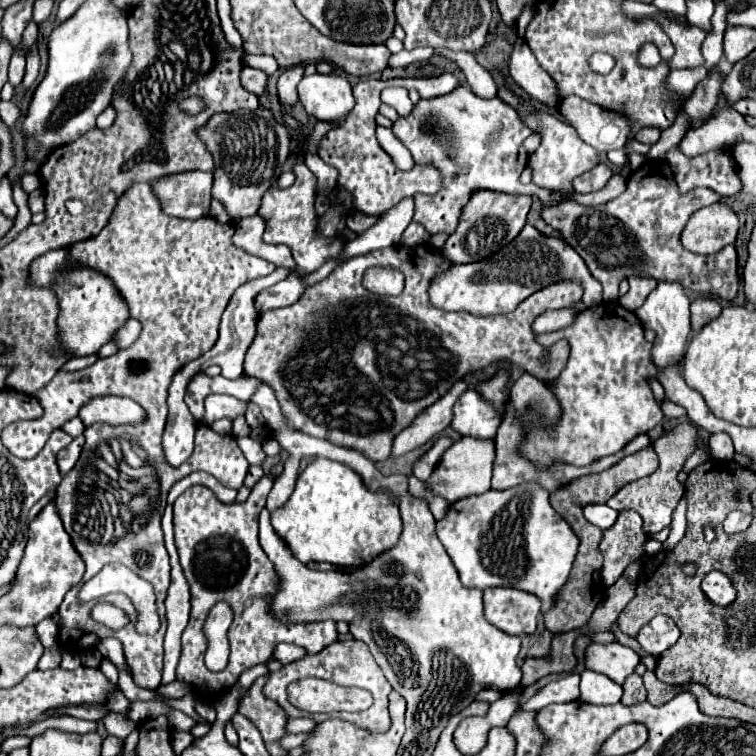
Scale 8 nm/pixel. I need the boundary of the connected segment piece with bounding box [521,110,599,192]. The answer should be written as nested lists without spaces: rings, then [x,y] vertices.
[[[535,110],[533,114],[521,116],[521,120],[531,128],[531,132],[541,136],[541,146],[535,152],[535,162],[529,162],[533,170],[533,184],[541,188],[549,188],[549,190],[571,192],[573,176],[581,175],[599,163],[597,151],[589,144],[581,142],[575,128],[561,122],[557,116]]]

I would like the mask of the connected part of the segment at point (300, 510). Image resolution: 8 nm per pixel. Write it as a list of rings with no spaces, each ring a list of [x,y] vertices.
[[[315,458],[299,474],[285,506],[271,512],[271,524],[299,562],[329,562],[337,568],[369,564],[401,534],[401,516],[389,492],[369,492],[357,472],[327,458]]]

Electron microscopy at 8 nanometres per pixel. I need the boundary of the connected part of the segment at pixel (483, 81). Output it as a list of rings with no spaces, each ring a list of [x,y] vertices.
[[[439,50],[439,56],[447,56],[459,64],[459,68],[467,74],[467,84],[475,90],[475,94],[481,94],[485,98],[491,98],[497,94],[497,86],[493,86],[491,74],[475,60],[471,52],[453,52],[453,50]]]

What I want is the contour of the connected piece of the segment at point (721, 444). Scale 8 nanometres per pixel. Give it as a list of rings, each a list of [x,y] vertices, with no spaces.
[[[723,432],[711,434],[711,438],[709,438],[709,450],[711,450],[711,454],[713,454],[715,460],[733,460],[733,454],[735,454],[729,434],[723,434]]]

